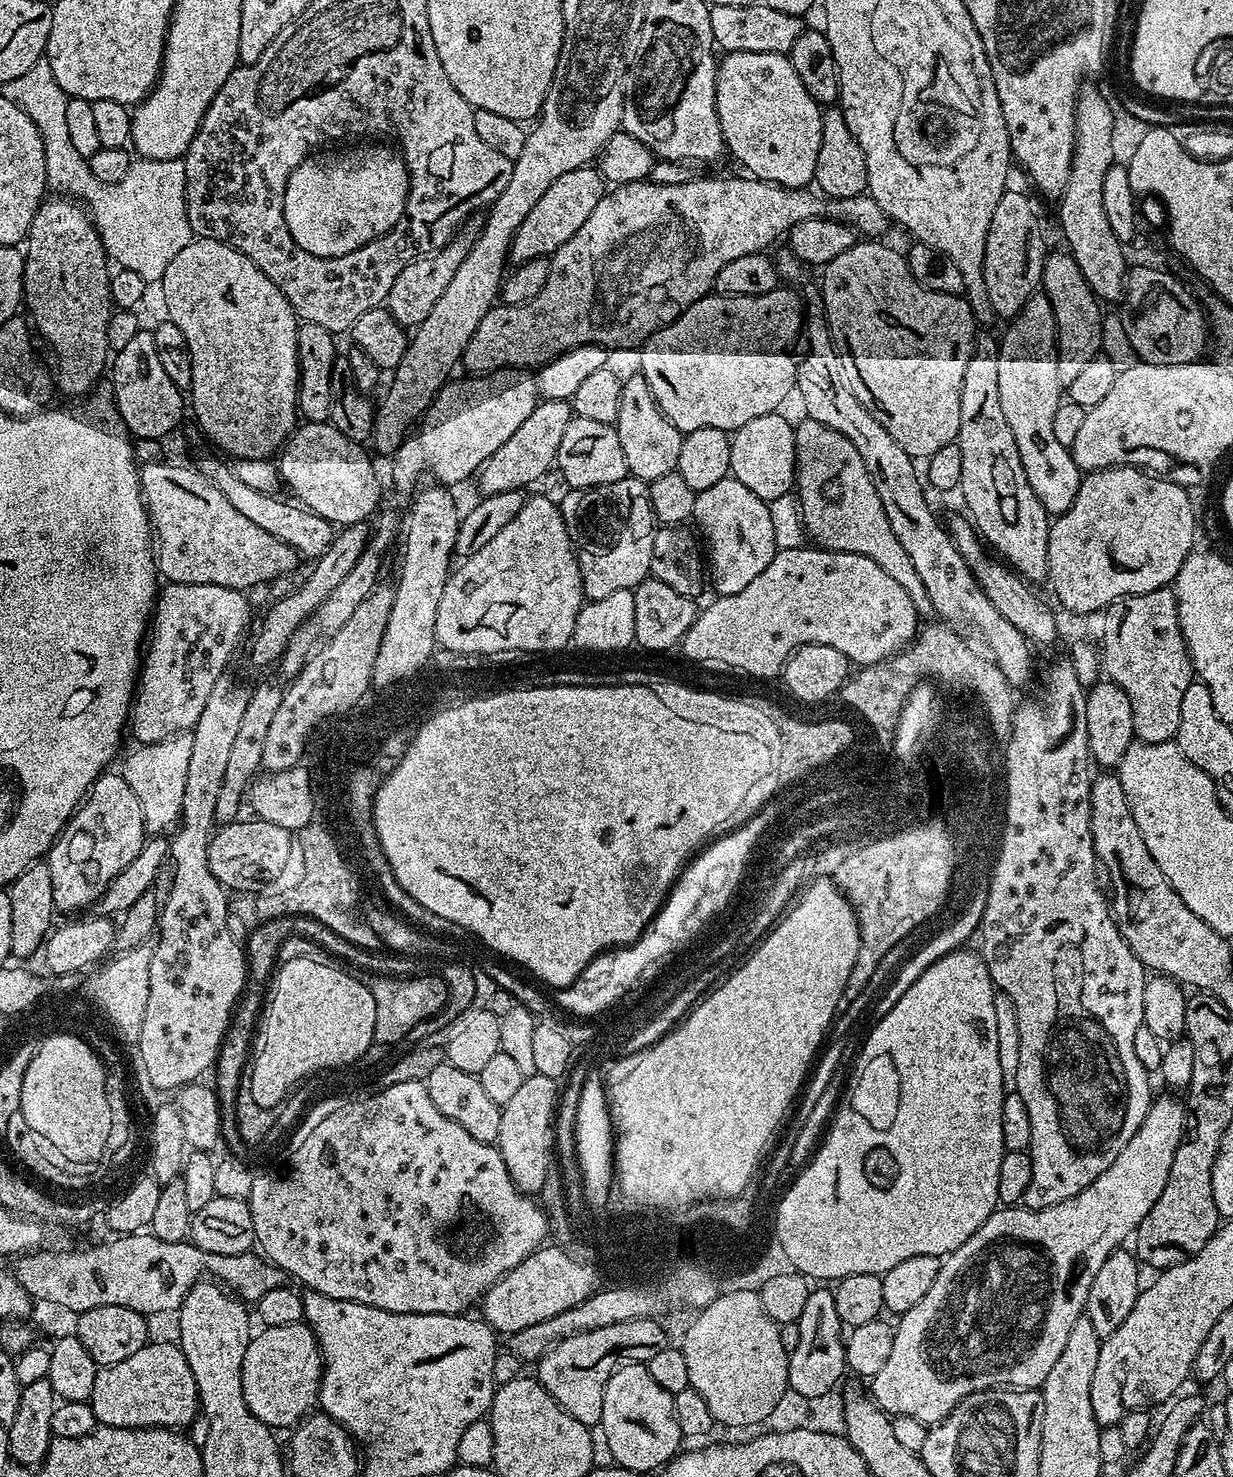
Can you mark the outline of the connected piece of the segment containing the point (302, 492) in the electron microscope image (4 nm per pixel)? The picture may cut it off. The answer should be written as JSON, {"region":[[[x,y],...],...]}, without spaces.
{"region":[[[304,422],[293,431],[278,453],[278,475],[283,487],[289,488],[295,499],[304,508],[315,515],[320,515],[333,526],[345,526],[367,521],[376,511],[376,502],[380,498],[380,480],[376,477],[376,468],[368,461],[357,441],[346,438],[331,422],[313,424]]]}

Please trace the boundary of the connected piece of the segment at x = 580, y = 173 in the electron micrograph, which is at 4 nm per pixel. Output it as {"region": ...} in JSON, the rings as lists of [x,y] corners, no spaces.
{"region":[[[585,166],[562,174],[536,202],[534,208],[526,214],[526,220],[518,226],[512,239],[510,256],[516,264],[533,260],[539,256],[551,257],[553,252],[563,246],[590,218],[590,210],[598,206],[606,191],[606,181],[595,167]]]}

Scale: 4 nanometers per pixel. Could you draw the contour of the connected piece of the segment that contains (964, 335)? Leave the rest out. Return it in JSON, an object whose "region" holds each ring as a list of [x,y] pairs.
{"region":[[[857,242],[838,258],[823,265],[823,319],[828,321],[828,333],[840,363],[845,384],[862,402],[866,410],[890,433],[890,438],[914,458],[929,458],[960,435],[960,390],[966,362],[974,351],[972,345],[971,308],[963,295],[955,292],[935,292],[912,279],[907,259],[880,242]]]}

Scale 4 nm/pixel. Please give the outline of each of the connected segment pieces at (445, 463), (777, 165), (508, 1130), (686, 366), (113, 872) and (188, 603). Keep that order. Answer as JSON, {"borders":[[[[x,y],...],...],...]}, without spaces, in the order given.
{"borders":[[[[502,368],[493,372],[466,376],[466,379],[456,382],[447,381],[436,393],[435,399],[429,404],[415,430],[411,431],[393,452],[390,458],[393,486],[406,498],[415,491],[416,482],[426,472],[435,479],[433,480],[435,483],[444,486],[453,486],[452,484],[458,484],[468,477],[471,479],[488,457],[494,454],[532,414],[539,396],[536,379],[527,369]]],[[[729,52],[719,57],[716,66],[716,114],[724,135],[727,151],[757,180],[781,184],[783,188],[808,188],[813,183],[818,146],[821,142],[821,105],[802,86],[802,78],[794,71],[783,52],[754,54]]],[[[525,1076],[522,1087],[510,1102],[502,1105],[502,1130],[496,1144],[506,1162],[510,1178],[524,1194],[537,1194],[548,1180],[548,1171],[554,1168],[554,1125],[558,1103],[557,1081],[545,1076]]],[[[778,286],[766,294],[757,296],[722,296],[709,294],[689,306],[677,320],[671,320],[667,326],[660,328],[653,336],[648,337],[643,344],[639,345],[640,368],[639,375],[644,377],[648,384],[650,394],[654,402],[660,408],[660,413],[675,426],[679,432],[701,432],[703,428],[714,428],[717,432],[731,434],[736,429],[746,426],[753,418],[762,418],[762,414],[770,414],[777,411],[780,403],[789,395],[793,395],[796,387],[796,360],[788,353],[788,347],[796,340],[796,335],[802,332],[802,320],[800,324],[800,300],[784,286]]],[[[112,771],[101,772],[92,783],[88,795],[81,800],[80,807],[56,837],[46,857],[57,913],[72,912],[75,908],[91,909],[110,882],[114,882],[114,878],[138,858],[144,845],[146,833],[142,806],[121,773]]],[[[168,582],[159,589],[130,709],[130,732],[132,728],[137,745],[191,732],[248,624],[244,596],[241,589],[209,584]]]]}

